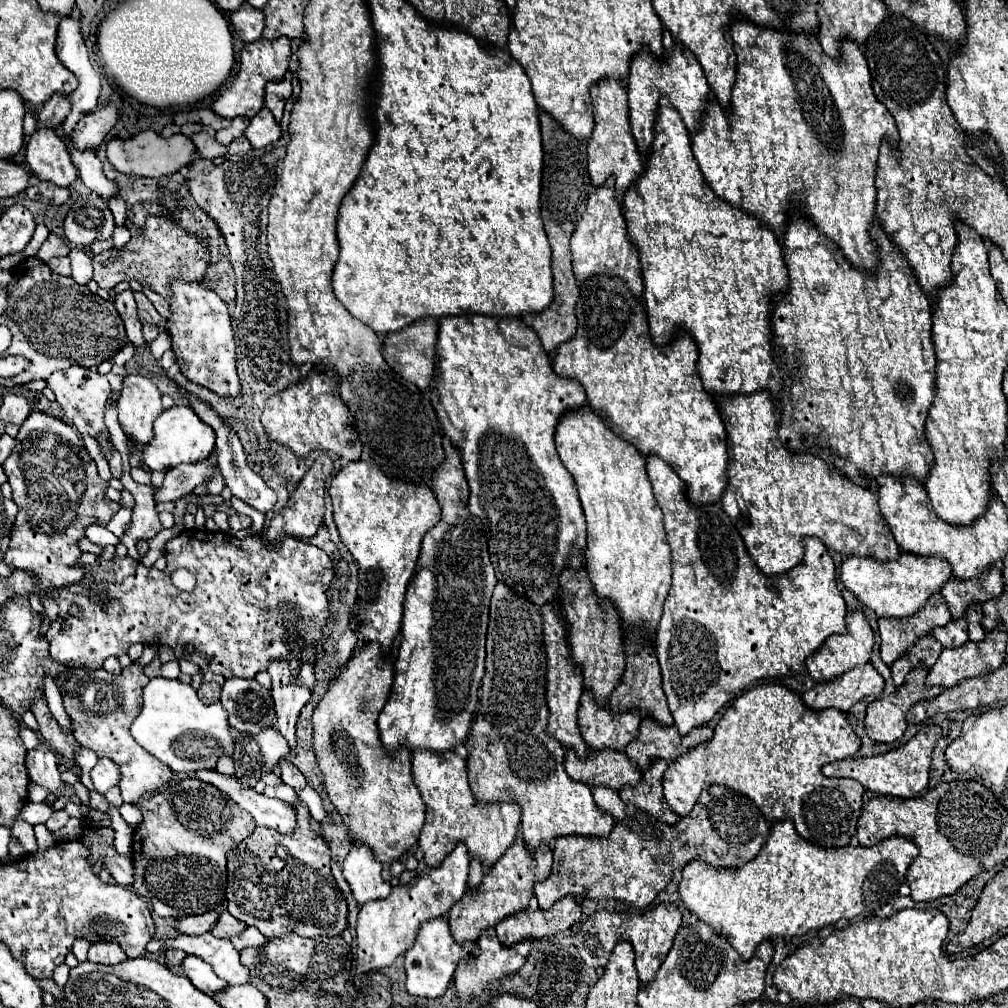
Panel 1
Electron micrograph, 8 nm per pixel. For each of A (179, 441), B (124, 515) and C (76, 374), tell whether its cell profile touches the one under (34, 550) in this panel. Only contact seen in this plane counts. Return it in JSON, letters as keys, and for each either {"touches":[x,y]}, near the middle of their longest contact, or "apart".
{"A":"apart","B":{"touches":[112,516]},"C":{"touches":[73,427]}}

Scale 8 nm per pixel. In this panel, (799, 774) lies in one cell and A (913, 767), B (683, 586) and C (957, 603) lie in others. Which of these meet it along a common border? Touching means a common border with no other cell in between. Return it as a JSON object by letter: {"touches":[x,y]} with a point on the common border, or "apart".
{"A":{"touches":[840,776]},"B":{"touches":[747,689]},"C":"apart"}

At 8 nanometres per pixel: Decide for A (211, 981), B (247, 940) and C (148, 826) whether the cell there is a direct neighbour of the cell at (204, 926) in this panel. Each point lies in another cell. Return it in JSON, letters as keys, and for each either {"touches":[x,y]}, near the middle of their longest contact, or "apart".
{"A":"apart","B":"apart","C":{"touches":[199,913]}}

